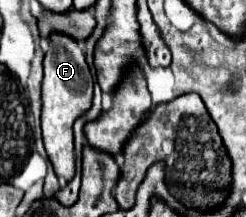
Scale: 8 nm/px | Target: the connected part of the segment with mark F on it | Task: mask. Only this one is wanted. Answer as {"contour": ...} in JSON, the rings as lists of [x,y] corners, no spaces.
{"contour":[[[53,31],[49,35],[49,47],[45,51],[43,71],[45,71],[45,77],[41,83],[43,143],[45,143],[45,151],[49,155],[49,161],[53,163],[55,173],[69,181],[75,173],[73,121],[91,107],[93,79],[91,79],[91,71],[87,67],[87,61],[79,43],[73,37],[59,31]]]}

